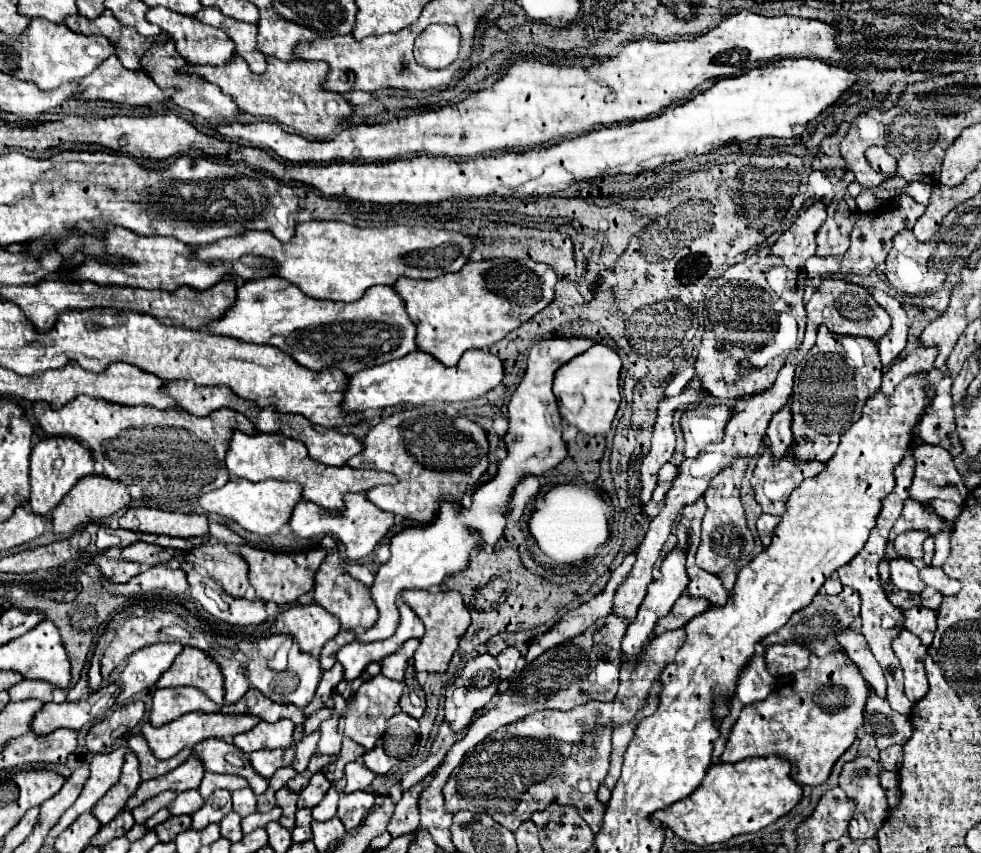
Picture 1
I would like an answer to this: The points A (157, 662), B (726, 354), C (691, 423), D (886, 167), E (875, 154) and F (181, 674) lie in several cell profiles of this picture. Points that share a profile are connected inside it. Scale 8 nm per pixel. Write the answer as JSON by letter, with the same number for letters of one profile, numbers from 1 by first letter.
{"A":1,"B":2,"C":3,"D":4,"E":4,"F":5}

